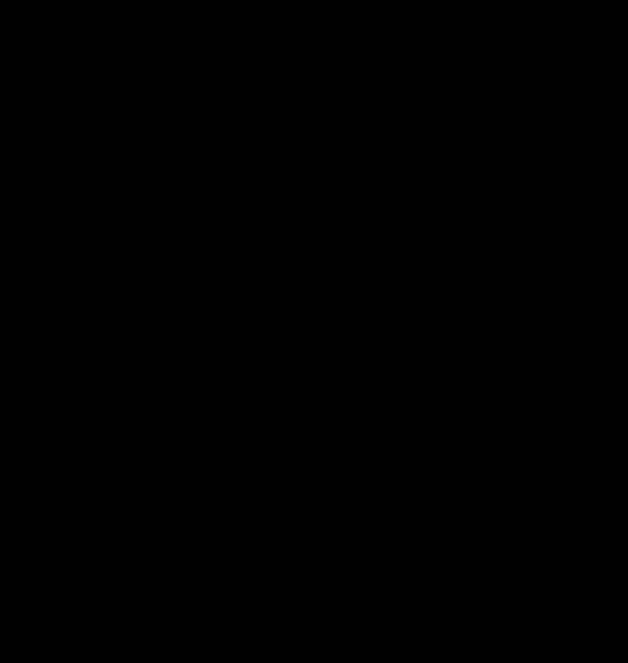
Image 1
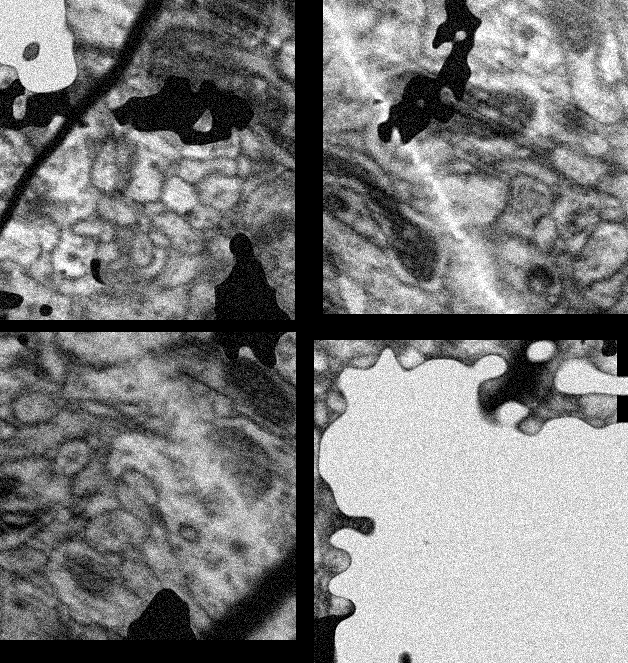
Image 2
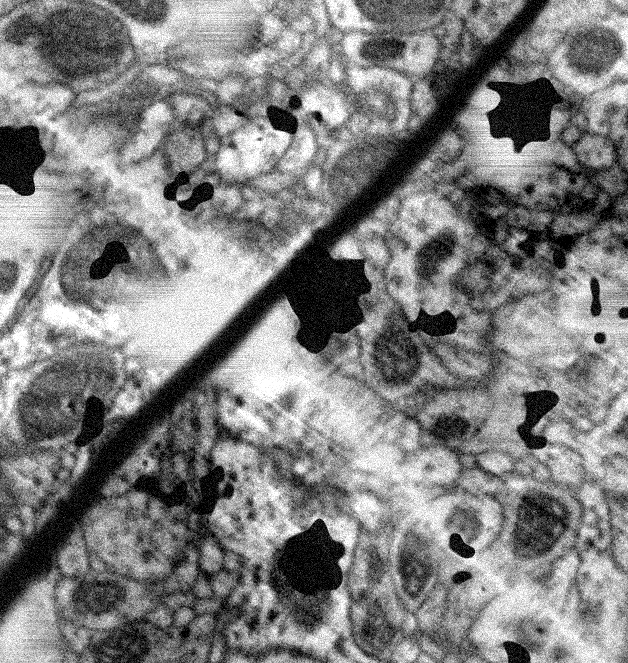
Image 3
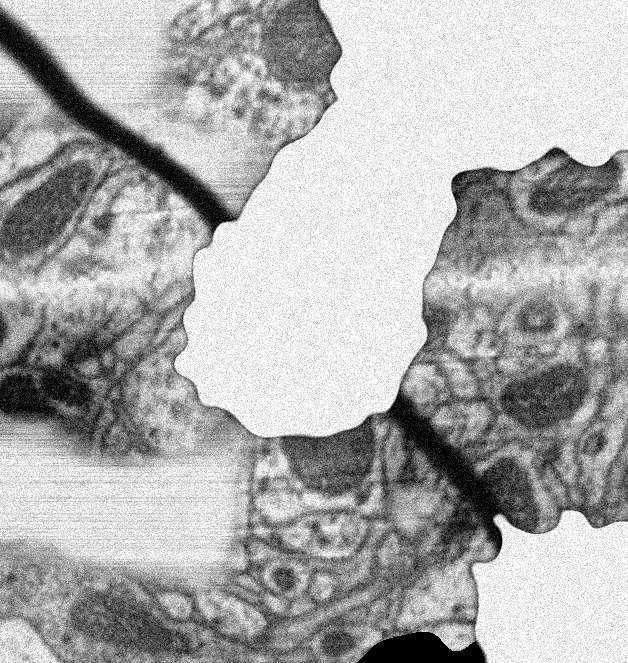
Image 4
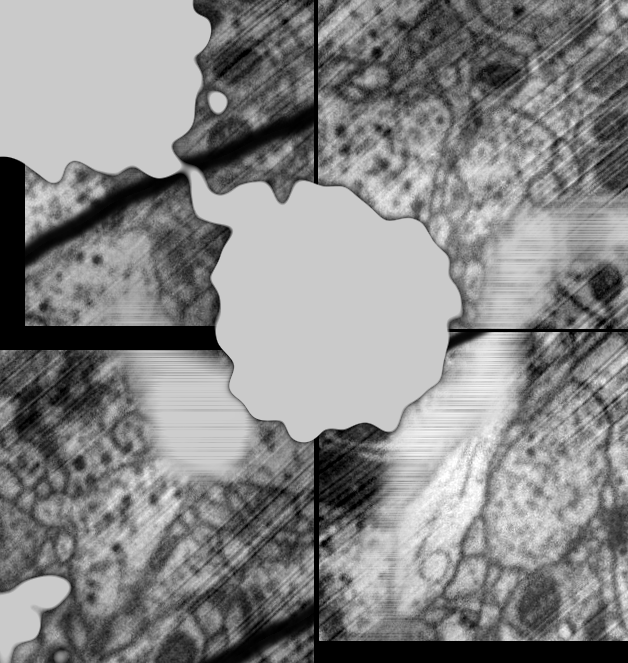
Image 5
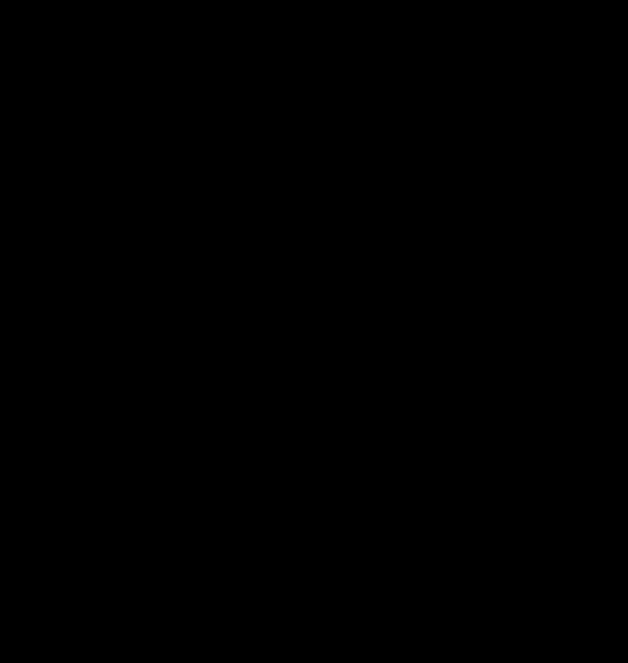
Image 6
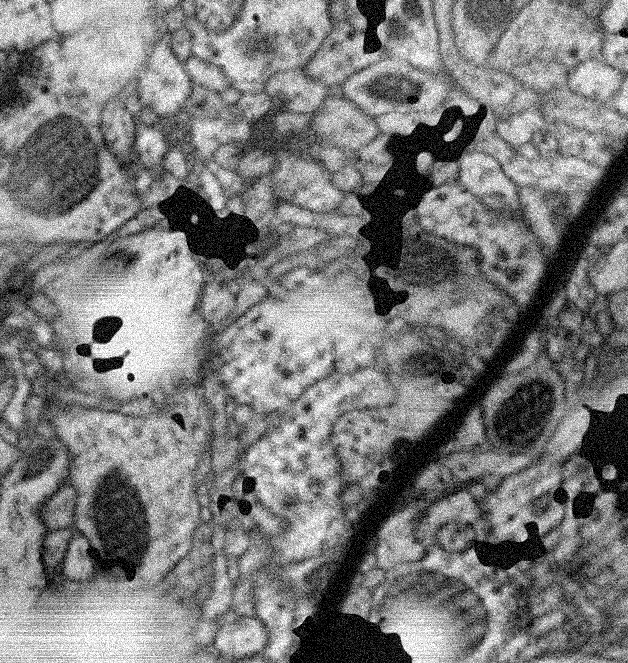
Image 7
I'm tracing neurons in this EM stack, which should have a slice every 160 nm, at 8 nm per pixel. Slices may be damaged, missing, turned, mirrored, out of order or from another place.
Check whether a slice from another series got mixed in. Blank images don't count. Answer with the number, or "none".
none

